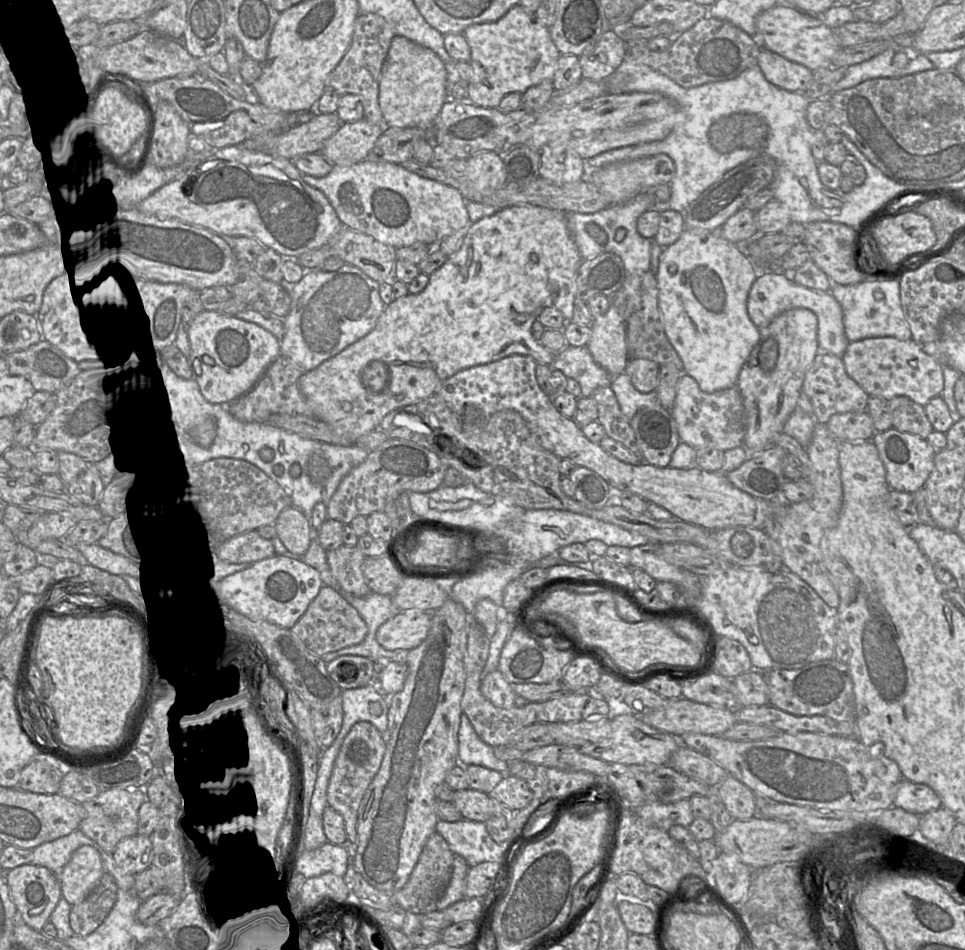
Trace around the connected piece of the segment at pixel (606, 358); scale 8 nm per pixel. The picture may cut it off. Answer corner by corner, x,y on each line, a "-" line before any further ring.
611,304
608,311
594,318
587,348
595,362
612,377
625,371
629,361
625,323
618,309

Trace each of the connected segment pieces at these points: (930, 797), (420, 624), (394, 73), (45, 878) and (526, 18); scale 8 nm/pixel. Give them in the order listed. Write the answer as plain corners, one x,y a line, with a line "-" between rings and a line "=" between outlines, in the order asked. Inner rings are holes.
902,779
898,785
893,806
916,815
924,815
929,811
941,808
942,802
929,786
=
399,611
377,629
376,640
386,650
410,651
425,640
430,623
429,612
=
395,36
379,83
379,106
385,127
431,129
447,100
447,71
439,56
405,37
=
24,864
8,871
5,875
5,880
9,887
11,898
19,912
19,921
36,930
42,930
62,898
58,876
46,867
=
520,4
495,22
468,26
463,36
471,49
469,63
473,69
467,86
468,98
478,106
497,108
507,94
522,94
545,80
553,80
561,53
551,38
549,28
540,23
535,13

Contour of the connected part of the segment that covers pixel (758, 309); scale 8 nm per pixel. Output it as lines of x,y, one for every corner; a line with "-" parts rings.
762,270
751,286
747,299
747,312
757,328
766,327
781,313
804,308
813,311
818,318
818,344
820,352
826,352
842,357
849,341
845,336
843,312
838,301
830,292
815,291
794,282
791,273
781,270

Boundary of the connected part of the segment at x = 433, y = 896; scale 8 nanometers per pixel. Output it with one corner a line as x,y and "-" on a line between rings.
434,831
427,839
408,881
393,894
394,903
406,913
416,915
437,911
436,903
443,896
452,876
454,856
446,840

